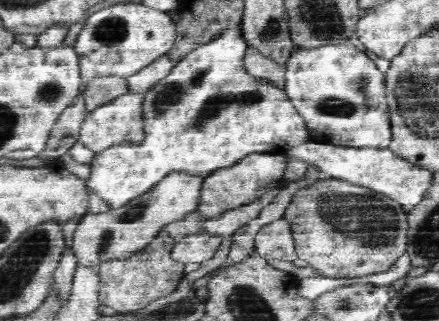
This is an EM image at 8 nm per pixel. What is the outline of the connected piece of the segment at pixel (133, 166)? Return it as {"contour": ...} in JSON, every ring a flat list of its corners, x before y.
{"contour":[[241,23,226,26,208,42,195,46,185,54,163,79,146,91,145,138,140,143,127,143,97,154,90,165,88,188,110,209,142,197,171,173,182,172,192,177,206,178,220,170,230,169,257,153,282,154,309,140,303,118,298,114,286,89,258,77,246,69,246,54,250,48,245,27]]}

